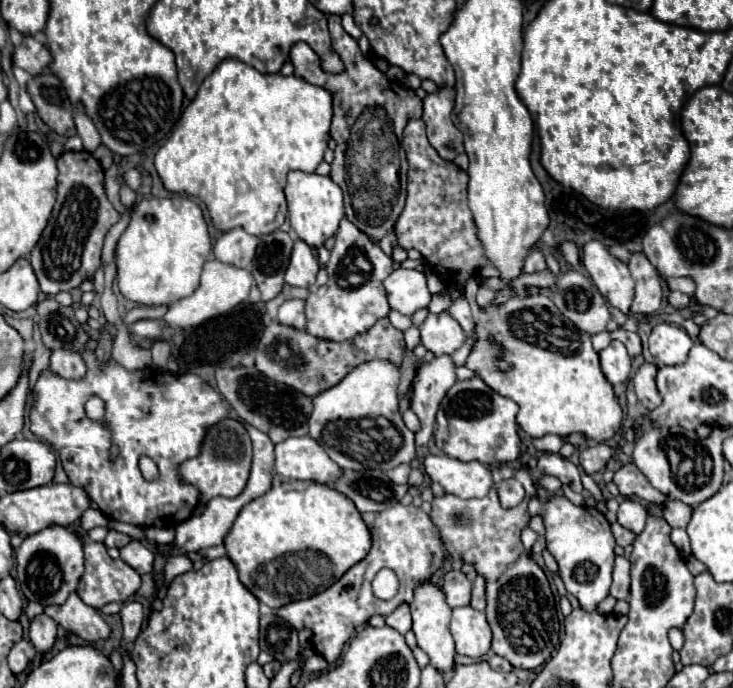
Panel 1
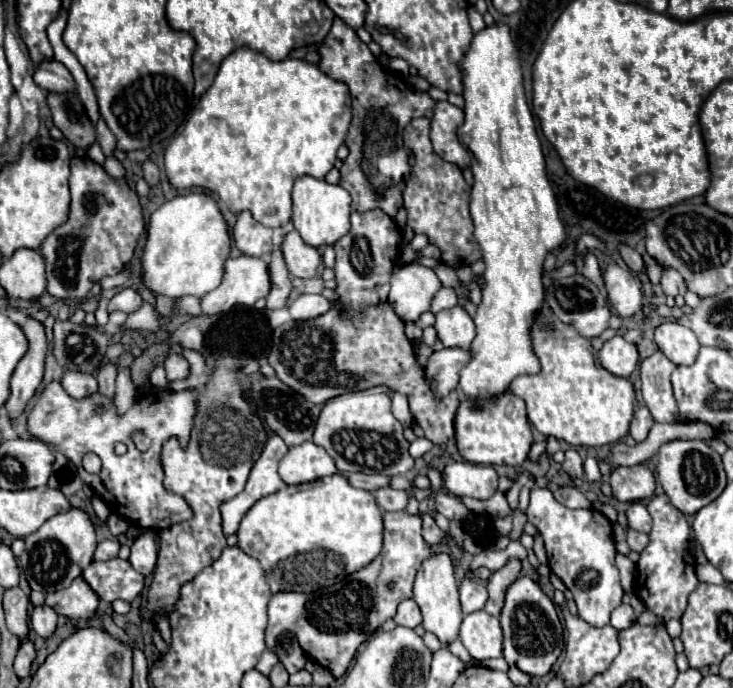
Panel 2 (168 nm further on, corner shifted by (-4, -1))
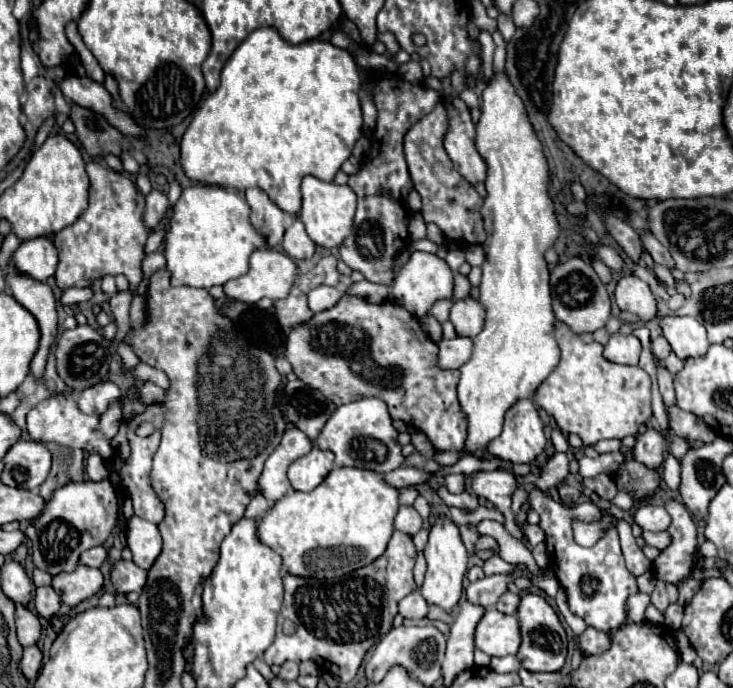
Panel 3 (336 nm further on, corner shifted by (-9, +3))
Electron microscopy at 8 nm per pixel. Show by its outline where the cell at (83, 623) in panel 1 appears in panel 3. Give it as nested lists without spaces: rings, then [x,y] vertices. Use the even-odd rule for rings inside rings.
[[[79,565],[75,573],[59,573],[59,577],[53,579],[53,589],[69,607],[77,607],[81,601],[93,597],[101,587],[103,587],[101,571],[87,565]]]

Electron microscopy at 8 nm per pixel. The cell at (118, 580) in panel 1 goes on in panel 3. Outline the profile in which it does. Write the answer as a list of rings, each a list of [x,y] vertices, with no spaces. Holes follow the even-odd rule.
[[[117,561],[113,567],[111,567],[111,583],[115,587],[117,593],[125,595],[129,591],[137,591],[141,593],[145,581],[147,581],[147,571],[137,567],[133,561]]]

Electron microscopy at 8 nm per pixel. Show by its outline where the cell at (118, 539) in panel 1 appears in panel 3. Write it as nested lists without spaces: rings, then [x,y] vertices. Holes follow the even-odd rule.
[[[99,545],[99,547],[93,547],[87,553],[83,553],[81,563],[89,565],[89,567],[101,567],[105,563],[105,559],[107,559],[107,549],[103,545]]]

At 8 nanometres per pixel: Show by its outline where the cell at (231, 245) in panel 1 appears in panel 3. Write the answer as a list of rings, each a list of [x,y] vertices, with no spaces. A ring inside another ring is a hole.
[[[247,189],[247,205],[251,207],[251,225],[253,229],[265,237],[267,247],[277,247],[285,233],[285,213],[269,201],[269,197],[259,189]]]

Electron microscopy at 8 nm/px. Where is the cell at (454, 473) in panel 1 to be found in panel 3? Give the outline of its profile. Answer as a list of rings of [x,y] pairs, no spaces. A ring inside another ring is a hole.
[[[495,469],[495,471],[479,471],[471,475],[471,491],[493,503],[505,518],[505,529],[513,537],[525,541],[525,545],[531,549],[531,543],[524,538],[523,532],[515,522],[515,515],[511,511],[511,495],[517,489],[517,479],[511,471],[505,469]]]

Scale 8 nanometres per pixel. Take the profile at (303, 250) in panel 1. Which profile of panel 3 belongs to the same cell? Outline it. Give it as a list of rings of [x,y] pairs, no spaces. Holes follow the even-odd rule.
[[[295,219],[293,225],[285,231],[281,245],[283,245],[283,251],[295,261],[311,259],[315,253],[315,243],[309,239],[309,235],[305,233],[305,227],[299,219]]]

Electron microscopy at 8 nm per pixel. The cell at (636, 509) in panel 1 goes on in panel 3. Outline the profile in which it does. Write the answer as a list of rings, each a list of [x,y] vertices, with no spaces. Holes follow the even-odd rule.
[[[641,503],[635,509],[633,517],[643,531],[665,531],[671,523],[669,513],[661,505],[651,505],[651,503]]]

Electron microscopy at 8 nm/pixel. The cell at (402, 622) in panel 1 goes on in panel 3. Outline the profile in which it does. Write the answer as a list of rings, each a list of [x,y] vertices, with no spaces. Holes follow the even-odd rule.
[[[413,591],[399,601],[399,615],[403,615],[405,619],[421,619],[427,615],[427,603],[423,601],[419,591]]]

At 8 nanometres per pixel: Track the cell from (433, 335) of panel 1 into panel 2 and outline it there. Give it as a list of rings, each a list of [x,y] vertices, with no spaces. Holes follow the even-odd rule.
[[[456,305],[452,309],[440,311],[436,315],[436,323],[434,323],[440,341],[444,343],[444,347],[460,347],[460,349],[468,349],[470,343],[476,337],[476,327],[472,317],[464,311],[464,307]]]

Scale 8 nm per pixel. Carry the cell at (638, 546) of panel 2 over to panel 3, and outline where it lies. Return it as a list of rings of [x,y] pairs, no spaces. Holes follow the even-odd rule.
[[[643,531],[643,539],[647,545],[663,549],[669,545],[669,533],[667,531],[659,531],[659,533],[651,533],[651,531]]]

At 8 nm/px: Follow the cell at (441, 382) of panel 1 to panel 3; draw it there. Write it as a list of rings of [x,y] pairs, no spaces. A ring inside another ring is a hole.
[[[455,337],[451,341],[439,343],[439,361],[441,369],[459,369],[471,359],[473,341],[469,337]]]

